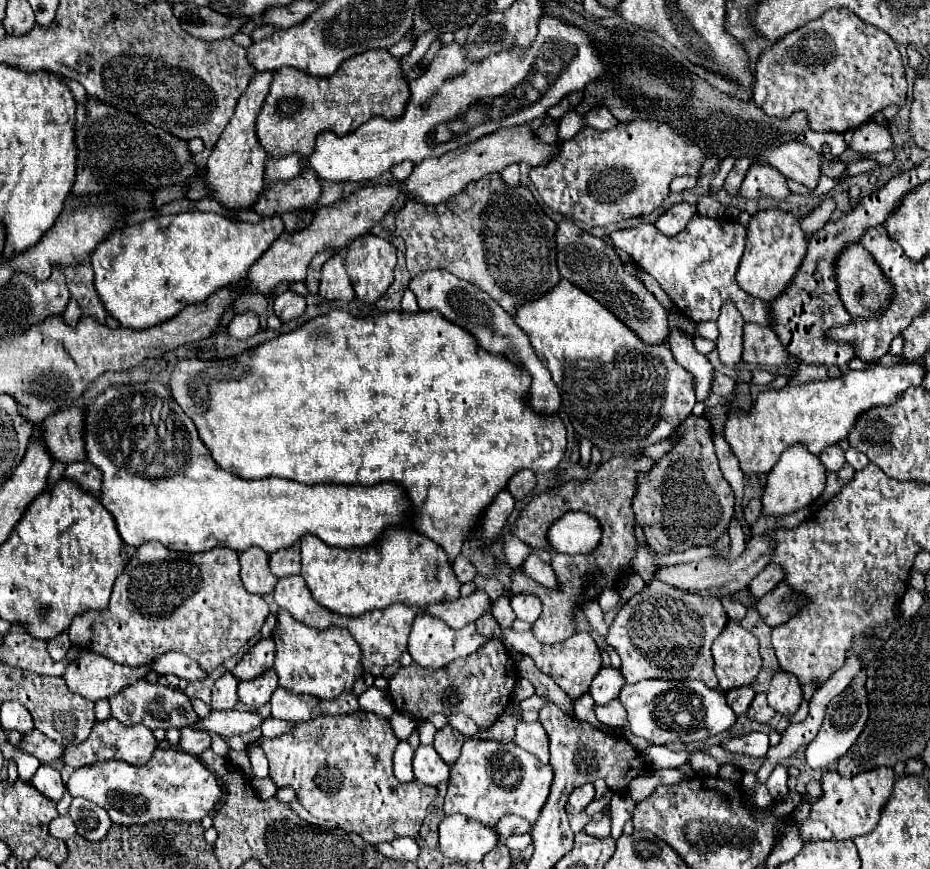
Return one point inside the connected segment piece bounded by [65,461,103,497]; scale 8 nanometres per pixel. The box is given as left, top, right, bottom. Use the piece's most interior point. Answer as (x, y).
(88, 477)

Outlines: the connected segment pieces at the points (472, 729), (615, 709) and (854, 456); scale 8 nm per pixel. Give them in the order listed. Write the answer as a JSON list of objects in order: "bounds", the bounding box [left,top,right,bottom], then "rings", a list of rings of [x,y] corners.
[{"bounds":[449,713,477,739],"rings":[[[459,713],[459,715],[451,715],[451,717],[449,717],[449,725],[451,725],[453,729],[461,731],[467,739],[473,737],[473,735],[477,735],[477,725],[475,725],[475,721],[469,719],[469,717],[463,715],[463,713]]]},{"bounds":[594,699,627,727],"rings":[[[613,699],[611,703],[594,708],[597,720],[607,727],[623,727],[627,725],[627,713],[625,707],[619,703],[619,699]]]},{"bounds":[845,447,869,469],"rings":[[[851,447],[847,453],[845,453],[845,459],[847,459],[847,463],[849,463],[853,469],[863,469],[863,467],[867,467],[867,465],[869,465],[867,455],[865,455],[865,453],[855,451],[853,447]]]}]

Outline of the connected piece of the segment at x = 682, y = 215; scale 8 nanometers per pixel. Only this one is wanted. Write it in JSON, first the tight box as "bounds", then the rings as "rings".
{"bounds":[655,203,695,235],"rings":[[[679,203],[673,205],[671,209],[667,209],[655,223],[655,227],[663,233],[663,235],[677,235],[679,231],[685,229],[685,225],[689,223],[689,219],[693,217],[695,207],[689,203]]]}

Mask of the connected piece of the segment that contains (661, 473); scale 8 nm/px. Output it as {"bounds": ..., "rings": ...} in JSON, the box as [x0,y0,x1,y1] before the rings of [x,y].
{"bounds":[631,413,735,553],"rings":[[[691,413],[679,425],[673,449],[651,471],[639,471],[637,475],[637,491],[631,507],[655,553],[715,545],[717,537],[727,531],[735,511],[735,497],[731,485],[719,471],[709,429],[711,425],[703,415],[697,417]]]}

